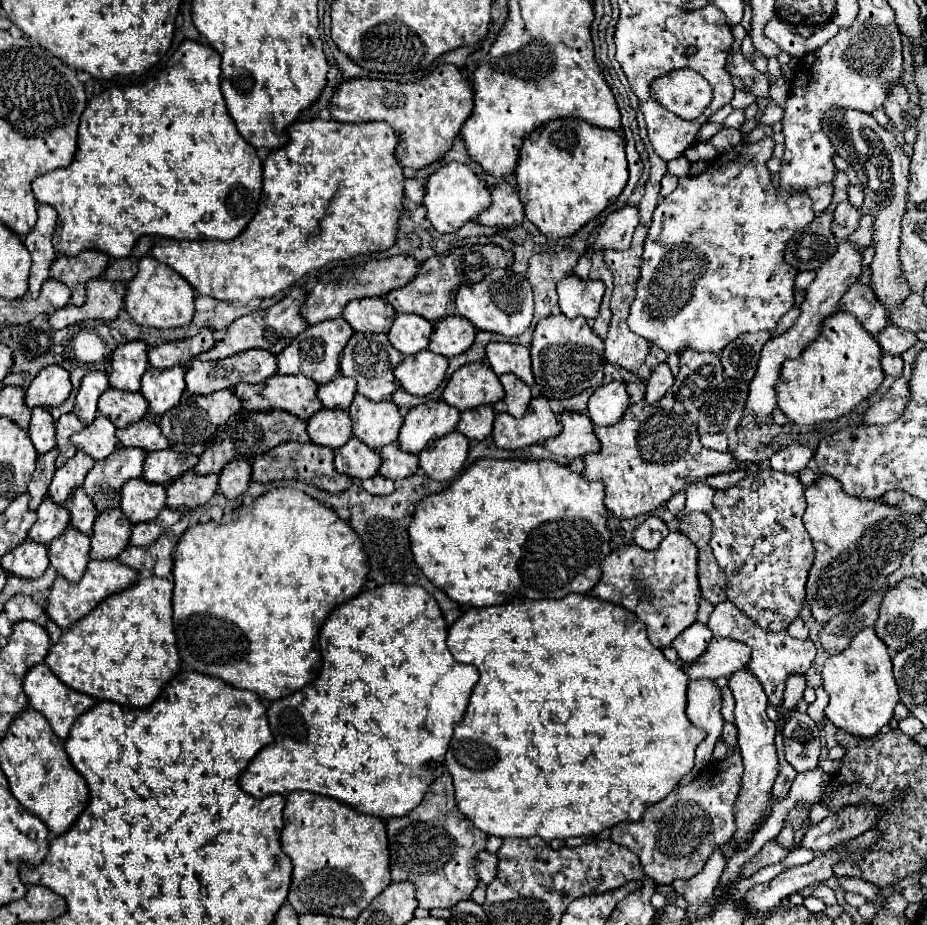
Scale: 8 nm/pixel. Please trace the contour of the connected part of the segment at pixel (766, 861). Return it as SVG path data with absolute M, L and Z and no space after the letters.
M771 840L771 842L767 842L767 844L761 848L761 852L759 852L751 862L747 862L747 864L741 868L741 876L743 876L743 878L749 878L749 876L753 876L759 868L769 866L769 864L777 864L777 862L781 862L785 856L787 856L787 850L783 850L783 848L777 844L777 840Z

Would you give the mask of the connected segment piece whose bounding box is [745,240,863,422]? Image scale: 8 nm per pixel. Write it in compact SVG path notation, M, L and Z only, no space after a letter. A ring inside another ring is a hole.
M843 240L839 244L837 252L817 270L815 280L805 290L805 300L801 304L801 316L797 318L797 322L785 334L767 340L767 344L763 346L761 358L759 358L757 374L749 384L749 396L747 396L747 404L745 404L745 414L749 414L755 422L761 422L763 418L771 416L773 408L777 406L777 382L781 376L783 362L789 358L799 358L803 348L809 346L809 342L813 342L819 336L821 324L825 322L825 318L829 318L831 314L837 312L837 304L839 304L841 296L849 290L849 286L853 282L857 282L861 270L863 270L861 254L847 240Z

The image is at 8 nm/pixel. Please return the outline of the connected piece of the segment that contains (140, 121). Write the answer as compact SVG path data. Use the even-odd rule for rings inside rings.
M185 40L173 52L173 56L167 60L167 66L163 68L163 72L157 78L145 80L141 84L134 83L127 87L111 86L101 90L99 94L95 94L89 100L85 112L81 114L79 136L77 136L77 154L75 154L73 162L67 168L59 168L49 174L37 176L31 186L33 186L33 194L35 194L37 202L51 204L59 214L55 234L51 240L57 252L75 256L75 252L93 248L93 250L101 250L101 252L109 254L111 258L125 258L131 252L137 238L145 236L145 234L161 236L161 238L165 236L165 238L173 238L173 240L233 240L257 212L257 204L259 204L259 196L261 196L261 160L257 158L255 148L239 136L239 132L227 112L223 94L221 94L221 54L217 54L217 50L213 50L211 46L199 44L195 40Z

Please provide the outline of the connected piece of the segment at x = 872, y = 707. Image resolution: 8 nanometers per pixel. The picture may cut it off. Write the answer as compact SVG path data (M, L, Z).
M875 628L861 630L841 654L827 658L823 666L823 688L829 694L825 716L833 726L847 730L855 736L875 736L893 718L893 708L899 702L899 690L891 670L887 646L877 638Z

